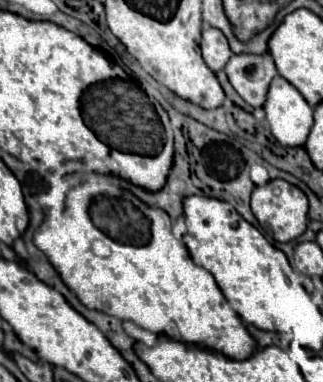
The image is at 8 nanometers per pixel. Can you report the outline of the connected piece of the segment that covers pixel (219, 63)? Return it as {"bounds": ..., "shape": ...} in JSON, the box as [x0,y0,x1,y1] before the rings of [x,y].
{"bounds":[200,24,232,72],"shape":[[[208,24],[202,28],[202,42],[200,42],[202,58],[208,64],[212,72],[218,72],[226,66],[228,58],[232,56],[232,50],[228,46],[226,36],[218,32],[218,28],[210,28]]]}

